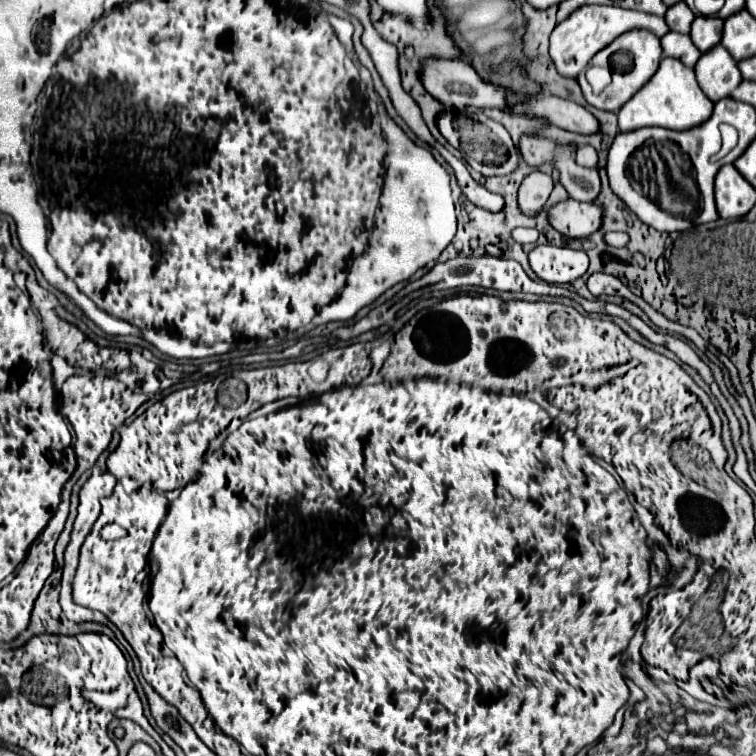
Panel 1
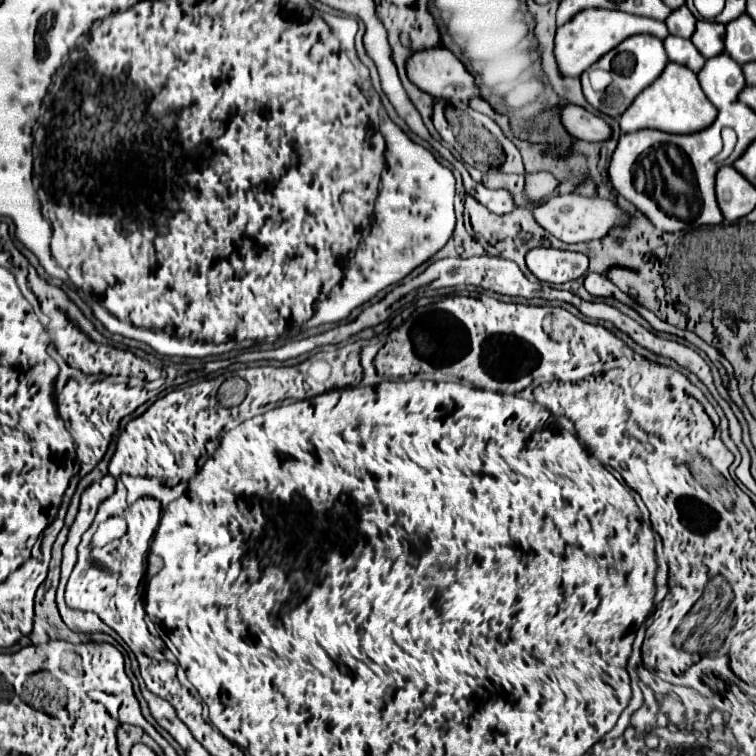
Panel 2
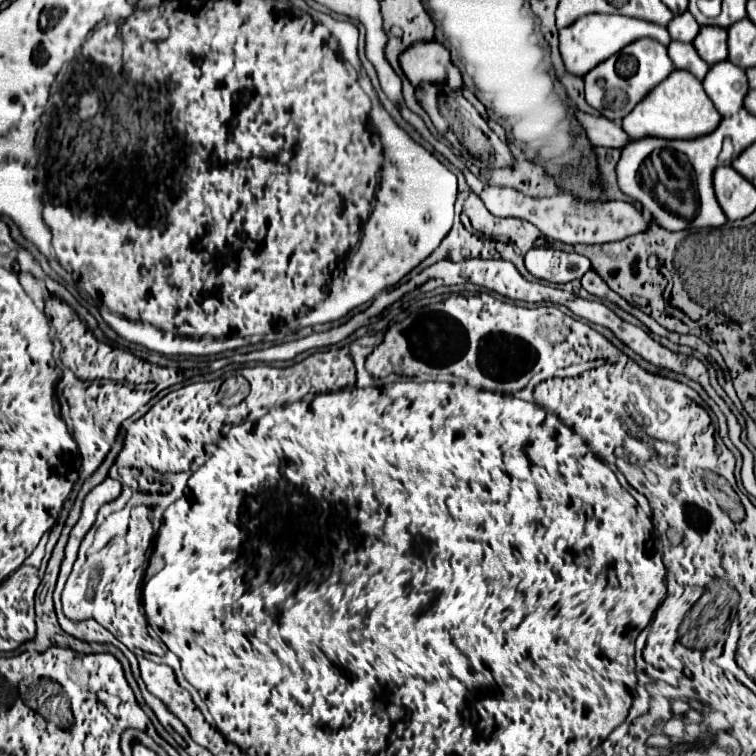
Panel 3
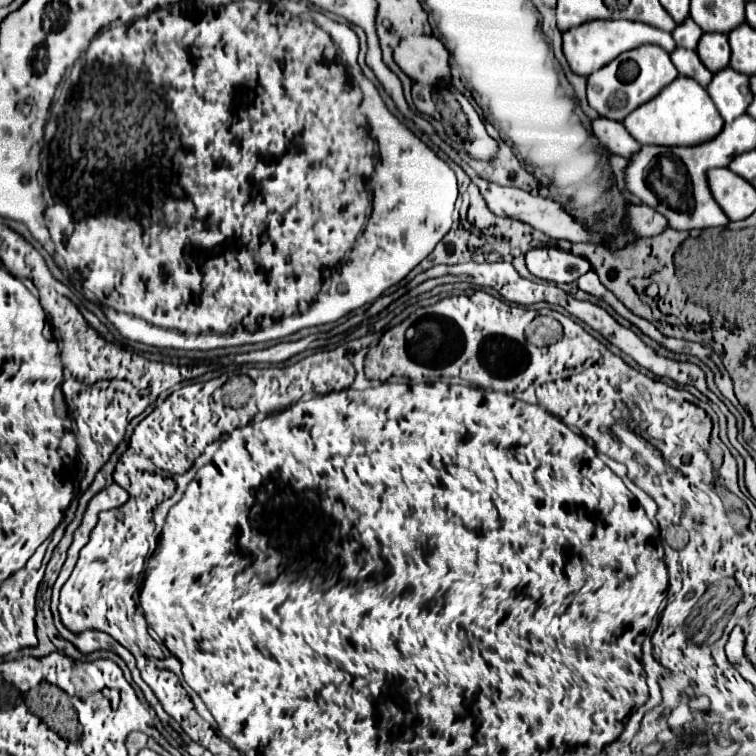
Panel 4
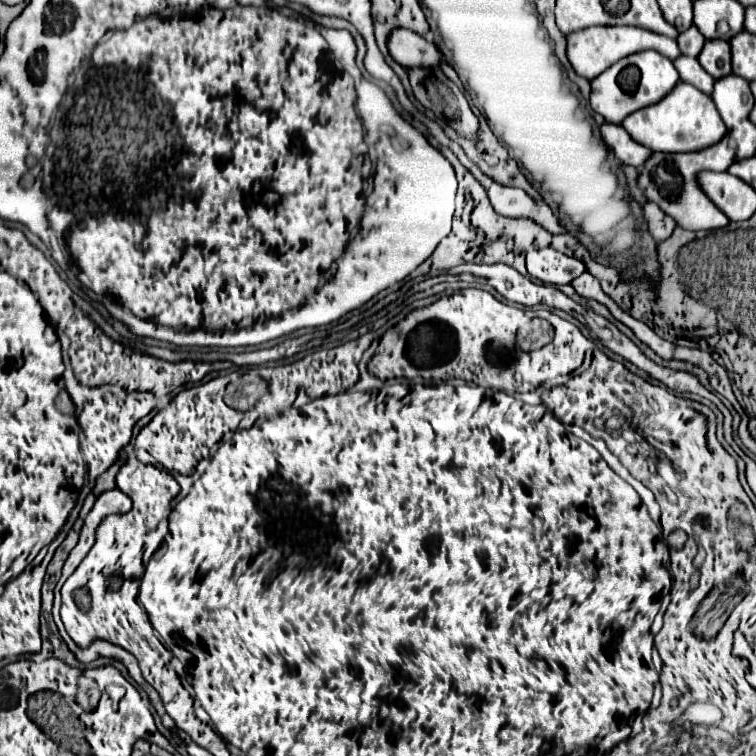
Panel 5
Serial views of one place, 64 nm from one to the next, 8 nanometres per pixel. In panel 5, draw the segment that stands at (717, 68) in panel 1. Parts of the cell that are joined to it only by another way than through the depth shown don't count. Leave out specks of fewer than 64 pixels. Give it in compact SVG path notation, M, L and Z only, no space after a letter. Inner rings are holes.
M734 74L724 76L724 80L716 80L712 100L728 130L746 120L754 106L754 96L750 92L748 82L740 80Z

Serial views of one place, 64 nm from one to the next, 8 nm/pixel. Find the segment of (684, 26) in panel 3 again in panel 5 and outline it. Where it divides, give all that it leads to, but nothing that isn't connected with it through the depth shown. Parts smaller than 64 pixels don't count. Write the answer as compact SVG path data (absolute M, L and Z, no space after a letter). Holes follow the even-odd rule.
M692 26L688 32L682 32L680 36L678 36L678 46L680 46L680 52L684 54L684 56L692 56L692 58L698 58L698 54L702 52L702 48L704 48L704 36L700 36L700 32L698 32L698 28L696 26Z

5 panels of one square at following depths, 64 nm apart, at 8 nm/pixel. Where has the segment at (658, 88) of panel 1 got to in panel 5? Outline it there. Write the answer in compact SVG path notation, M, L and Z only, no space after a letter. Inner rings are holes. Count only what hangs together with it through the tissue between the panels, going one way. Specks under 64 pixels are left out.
M678 82L668 100L660 100L660 104L654 104L652 108L644 108L644 112L634 112L632 116L628 116L622 128L638 144L650 148L652 152L664 152L664 154L704 150L720 142L720 138L726 136L728 132L728 128L720 120L720 114L716 112L716 106L712 104L712 98L686 82Z

